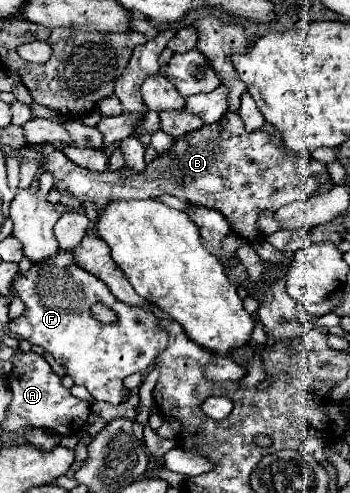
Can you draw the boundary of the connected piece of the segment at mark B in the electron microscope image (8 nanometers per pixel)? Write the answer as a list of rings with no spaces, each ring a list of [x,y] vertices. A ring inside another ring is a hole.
[[[228,113],[218,123],[204,125],[194,133],[178,137],[172,149],[148,163],[146,171],[140,175],[128,171],[126,167],[120,173],[96,173],[90,169],[82,169],[50,143],[36,147],[26,145],[20,149],[18,157],[24,161],[36,161],[44,171],[52,173],[52,187],[60,193],[70,193],[80,201],[92,201],[98,207],[108,201],[154,199],[162,193],[170,193],[190,205],[216,209],[226,217],[226,221],[230,221],[232,231],[248,243],[258,239],[256,219],[262,209],[276,211],[282,205],[308,199],[310,193],[320,185],[330,183],[324,163],[312,157],[308,159],[288,153],[262,129],[246,133],[238,113]]]

